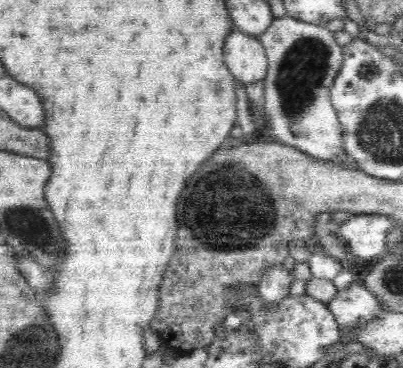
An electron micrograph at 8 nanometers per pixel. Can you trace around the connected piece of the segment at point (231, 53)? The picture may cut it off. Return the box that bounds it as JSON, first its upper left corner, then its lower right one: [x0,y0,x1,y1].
[223,29,269,86]

